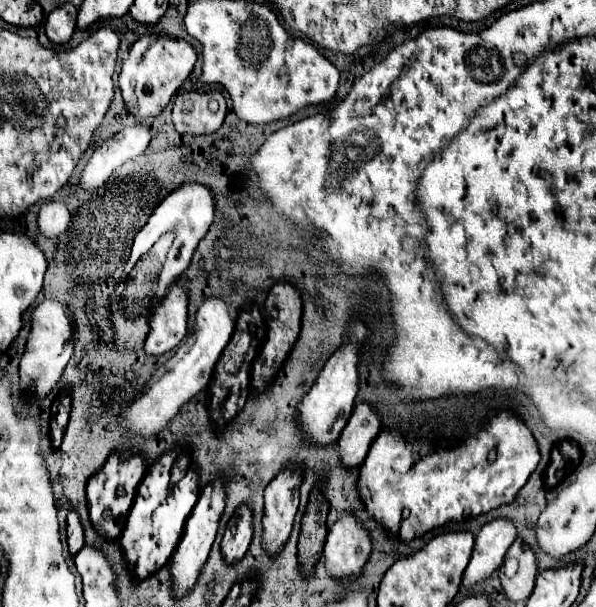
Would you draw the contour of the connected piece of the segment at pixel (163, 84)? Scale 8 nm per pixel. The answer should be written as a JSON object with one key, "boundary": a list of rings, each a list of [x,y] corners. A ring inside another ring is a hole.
{"boundary":[[[159,33],[139,37],[131,45],[129,55],[123,61],[123,71],[119,75],[119,87],[121,87],[127,109],[139,121],[159,115],[167,107],[167,103],[175,95],[175,91],[189,77],[195,61],[197,61],[197,51],[185,39],[159,35]]]}

